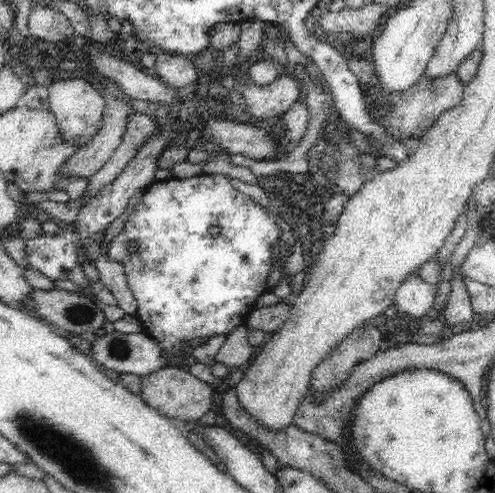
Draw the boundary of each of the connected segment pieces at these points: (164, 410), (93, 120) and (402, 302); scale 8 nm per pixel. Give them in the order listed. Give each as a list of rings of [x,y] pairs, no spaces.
[[[163,366],[156,372],[144,375],[141,382],[141,400],[160,415],[180,422],[196,423],[202,416],[215,409],[217,399],[210,385],[200,382],[185,368]]]
[[[67,79],[56,82],[50,81],[49,110],[54,115],[56,126],[62,142],[73,144],[76,149],[82,149],[94,140],[94,136],[102,130],[105,100],[100,96],[90,83],[84,79]]]
[[[418,270],[409,272],[395,292],[394,305],[400,313],[422,318],[432,306],[436,286],[422,280]]]

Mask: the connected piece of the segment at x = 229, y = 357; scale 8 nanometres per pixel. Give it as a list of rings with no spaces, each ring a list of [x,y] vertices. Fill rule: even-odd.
[[[246,324],[238,326],[227,334],[225,343],[219,349],[216,362],[221,366],[242,366],[250,362],[253,346],[247,341],[246,335],[249,328]]]

